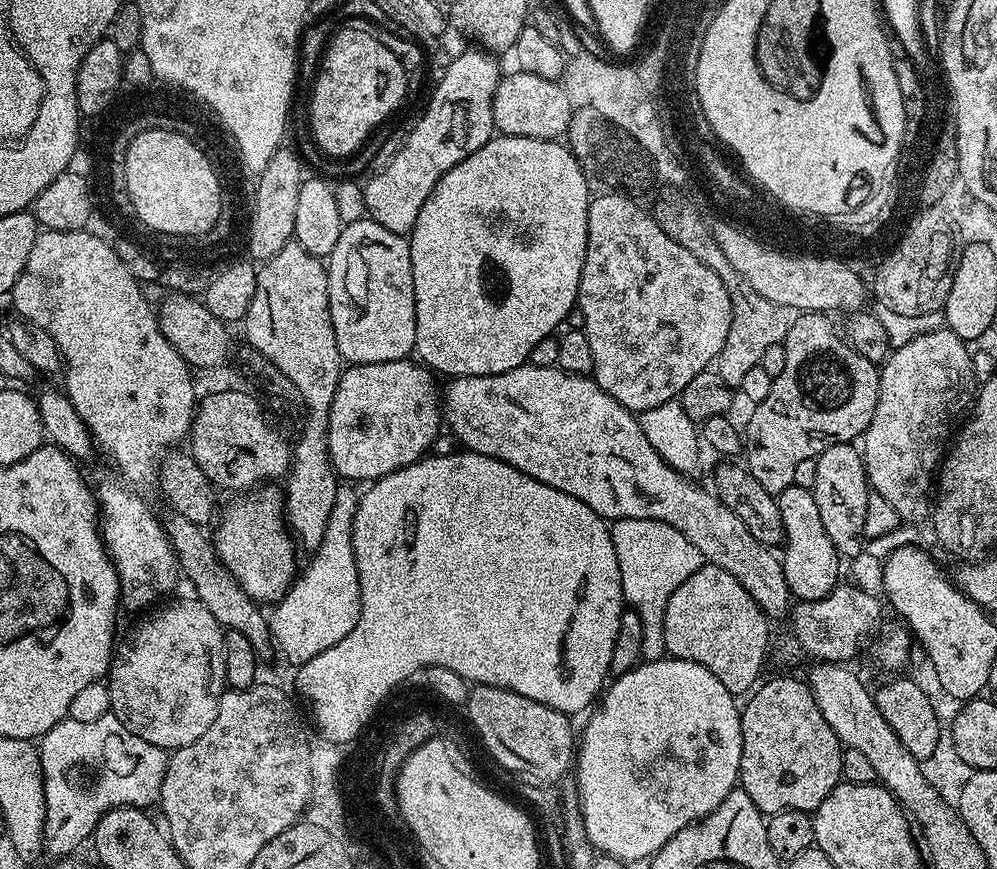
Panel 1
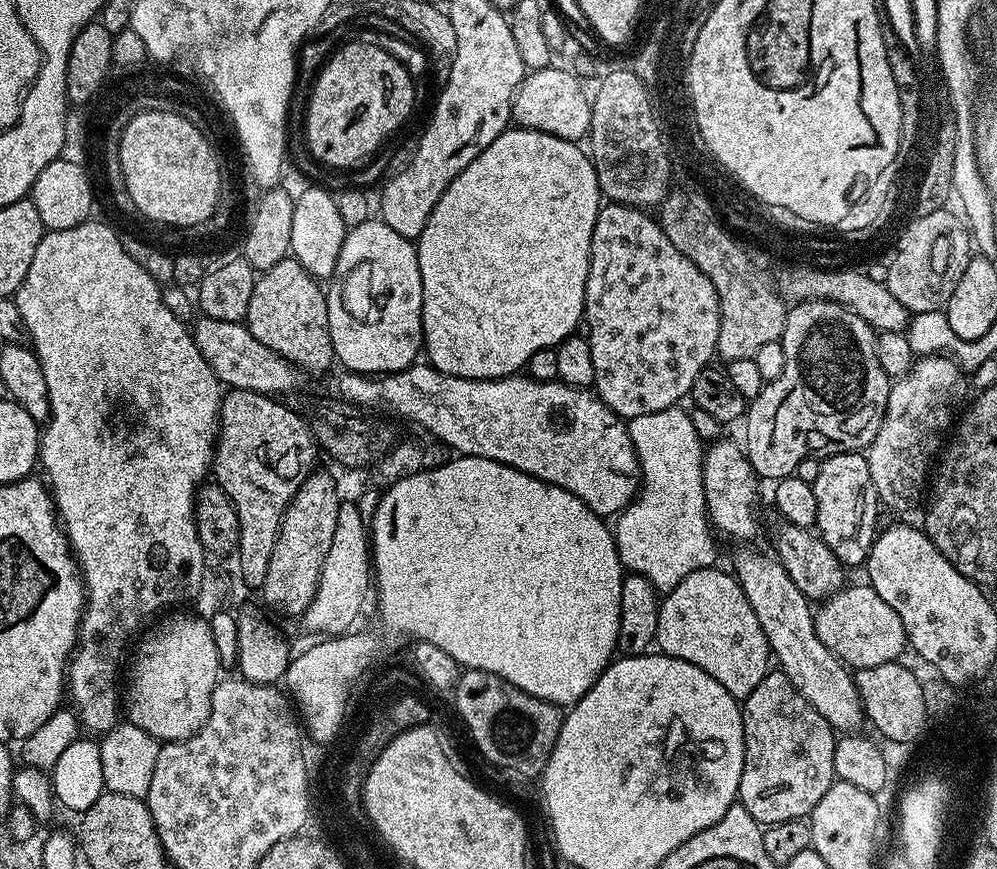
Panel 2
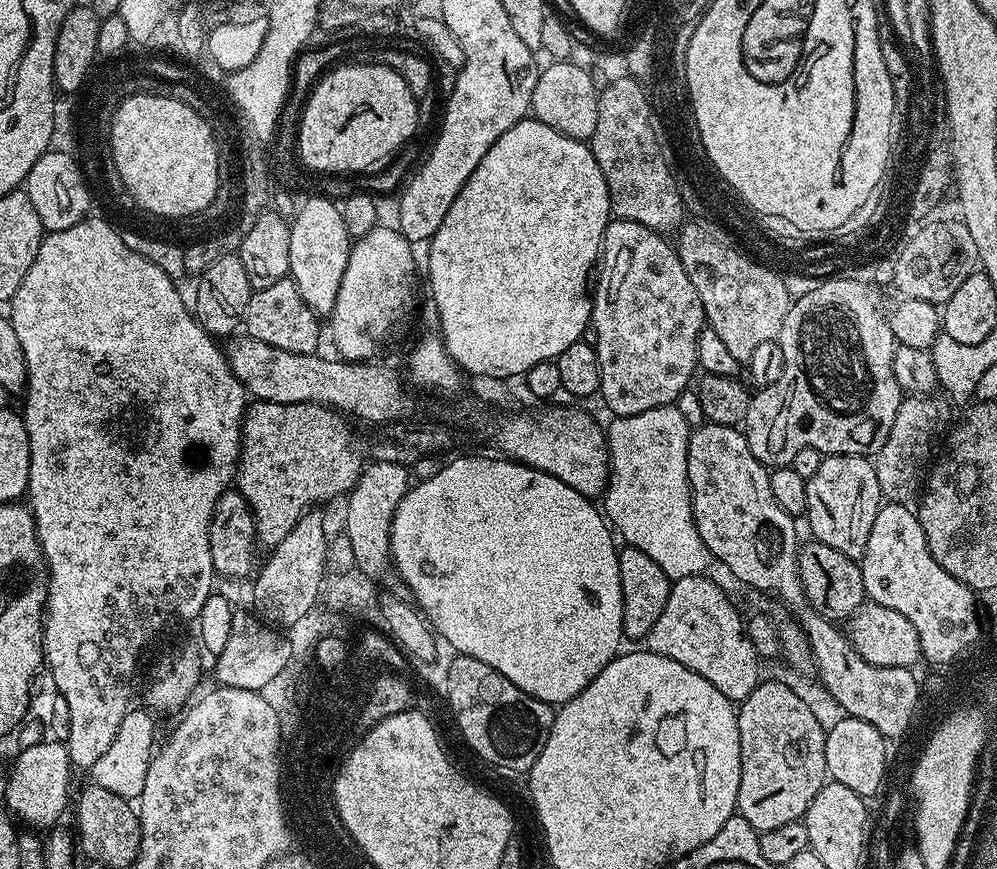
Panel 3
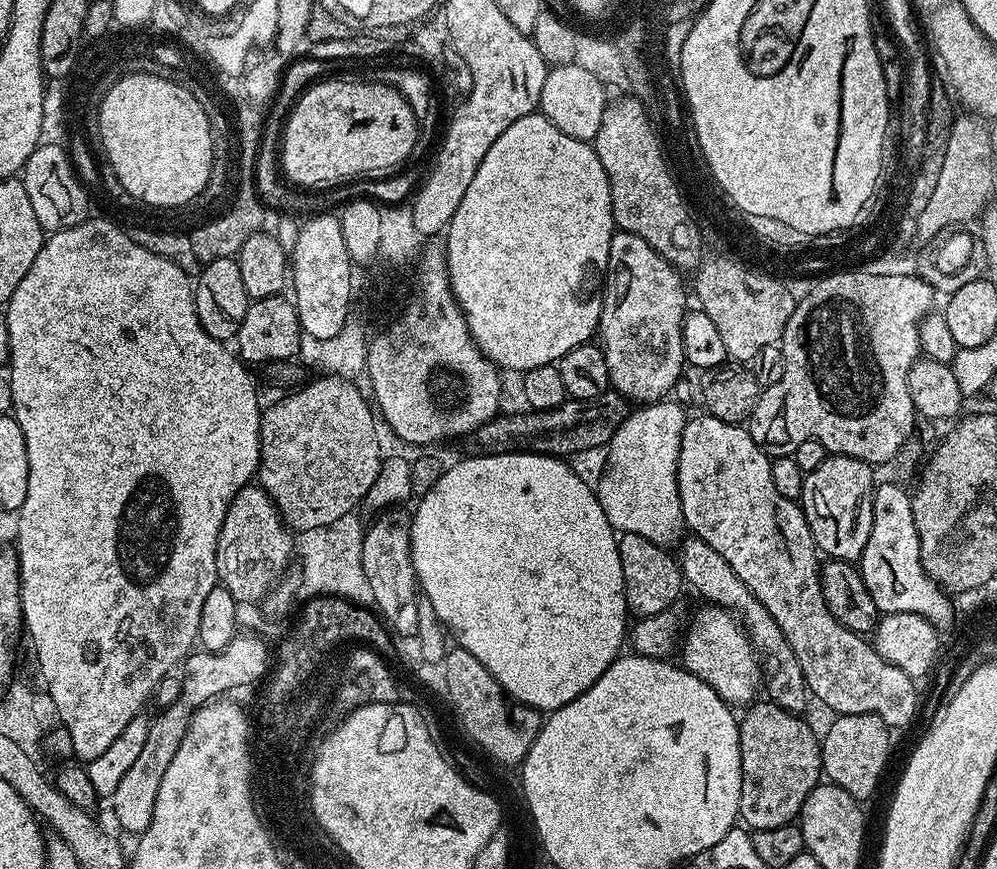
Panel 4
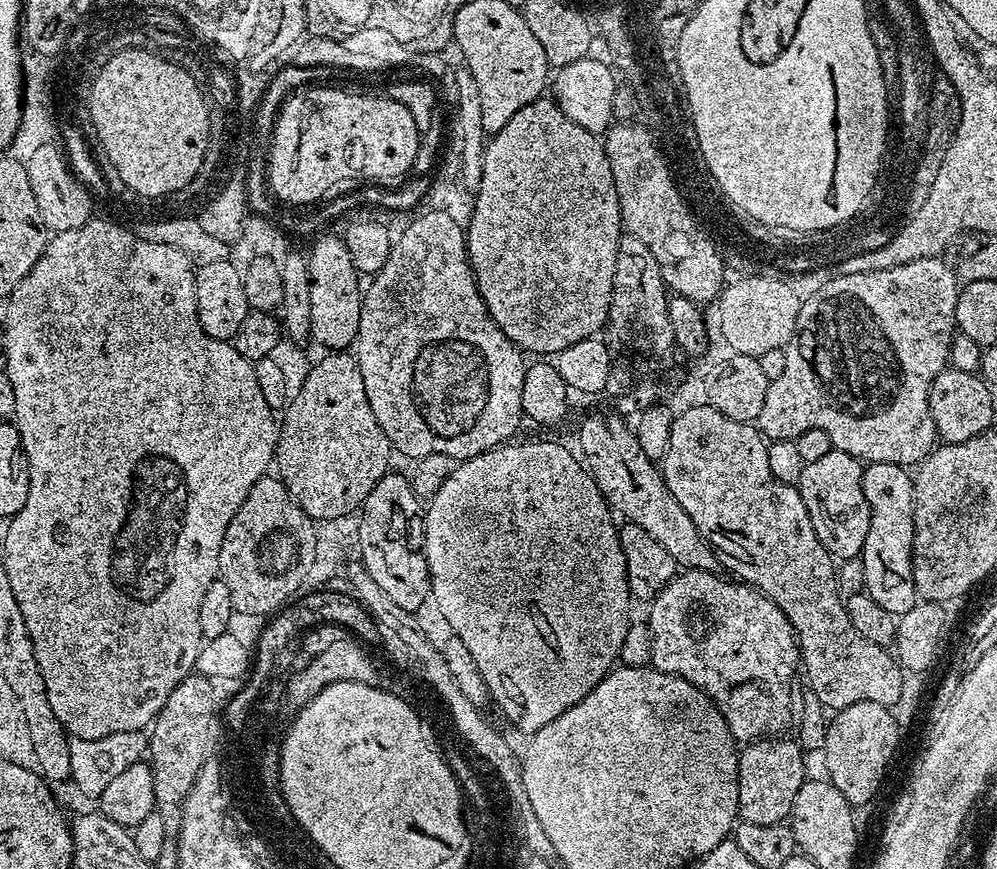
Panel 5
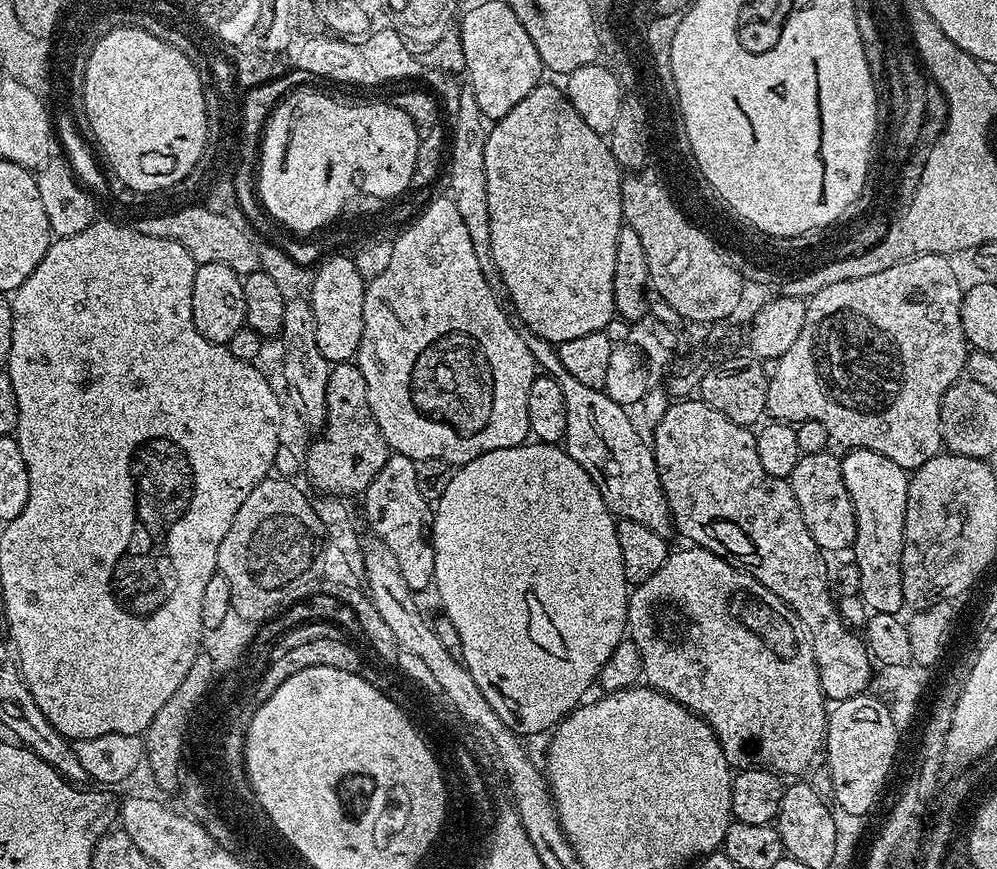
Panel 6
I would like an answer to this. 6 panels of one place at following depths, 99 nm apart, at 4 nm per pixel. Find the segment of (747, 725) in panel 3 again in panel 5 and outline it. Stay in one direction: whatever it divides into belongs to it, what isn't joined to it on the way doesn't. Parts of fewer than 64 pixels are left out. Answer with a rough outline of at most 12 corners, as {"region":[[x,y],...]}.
{"region":[[795,739],[738,752],[738,816],[778,824],[805,782]]}

